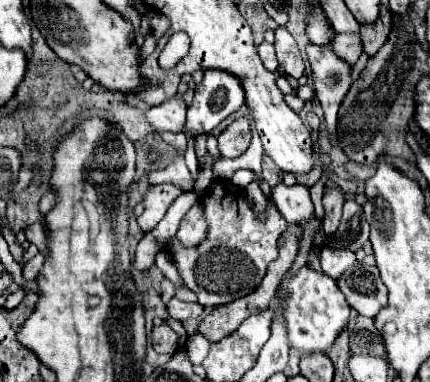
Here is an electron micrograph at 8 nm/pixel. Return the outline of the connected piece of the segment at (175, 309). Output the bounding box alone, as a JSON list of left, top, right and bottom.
[166,297,204,321]

